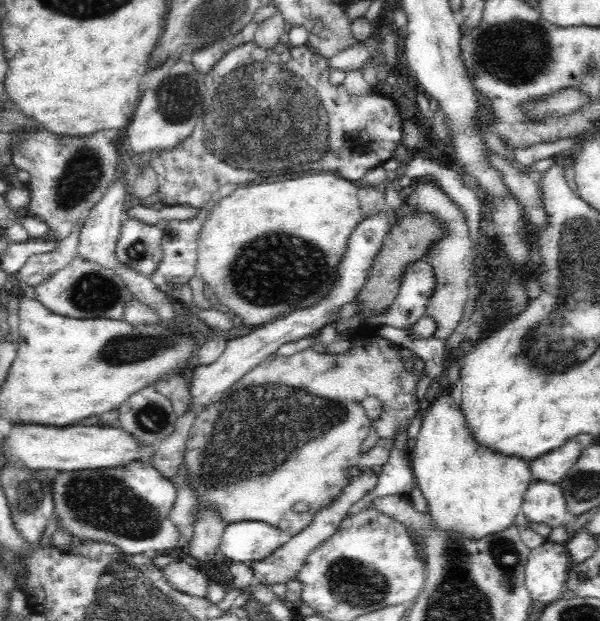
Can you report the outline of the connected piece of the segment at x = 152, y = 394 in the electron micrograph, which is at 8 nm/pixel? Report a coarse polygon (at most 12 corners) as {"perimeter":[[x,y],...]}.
{"perimeter":[[150,387],[121,404],[117,426],[157,447],[178,417]]}

